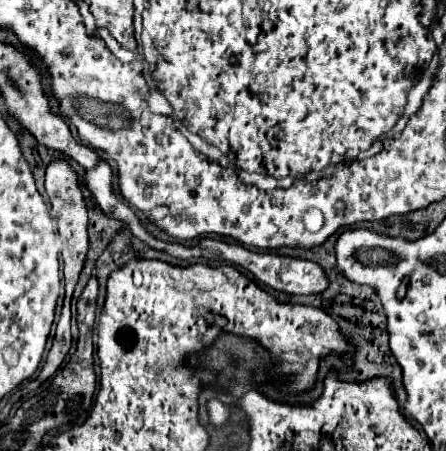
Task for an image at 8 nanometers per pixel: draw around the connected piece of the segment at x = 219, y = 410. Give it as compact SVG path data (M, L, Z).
M211 400L209 402L209 416L211 416L211 424L227 424L227 412L229 408L223 406L219 400Z

